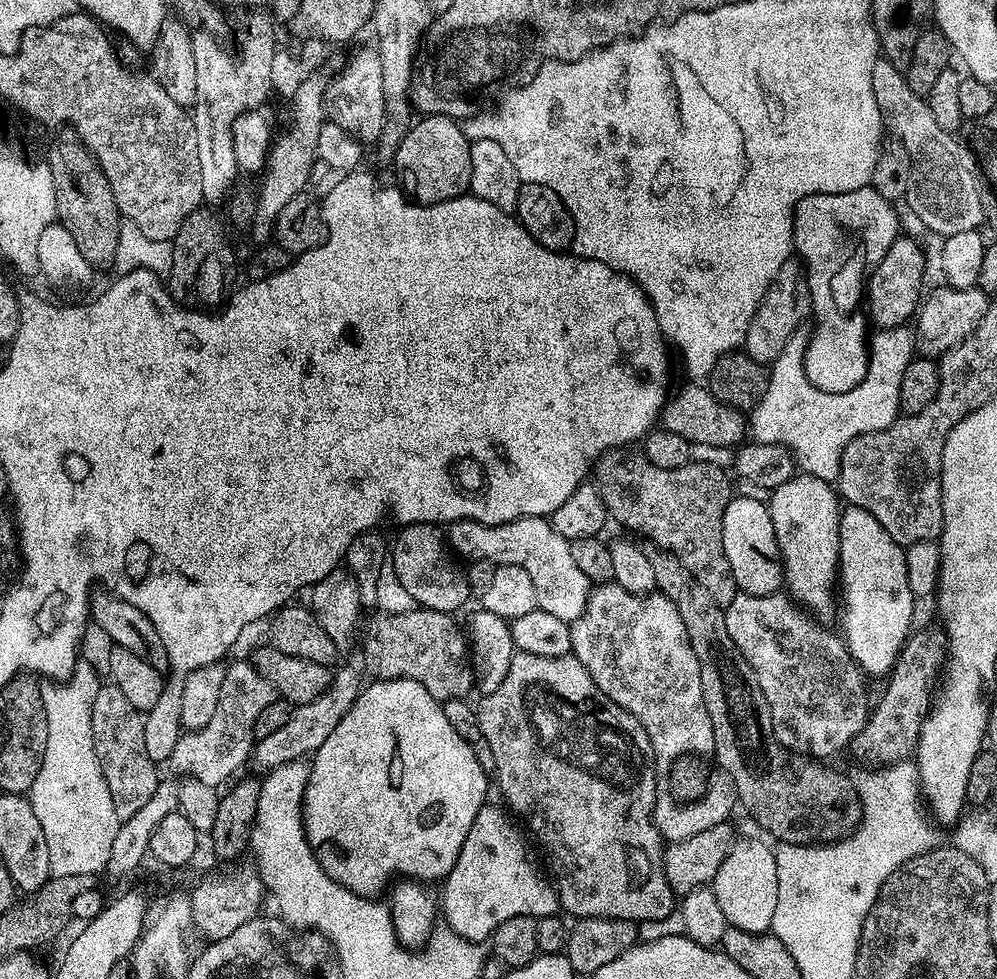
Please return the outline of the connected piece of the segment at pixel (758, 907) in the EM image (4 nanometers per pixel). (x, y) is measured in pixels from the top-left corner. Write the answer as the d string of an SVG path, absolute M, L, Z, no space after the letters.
M756 838L739 839L732 845L710 887L731 927L747 933L768 932L778 904L777 860L773 847Z

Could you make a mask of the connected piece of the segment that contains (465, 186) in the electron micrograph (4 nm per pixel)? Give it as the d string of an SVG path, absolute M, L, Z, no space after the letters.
M421 115L419 119L420 121L417 124L415 121L404 133L394 157L396 176L400 179L398 181L399 187L418 204L441 204L465 195L472 187L469 133L449 116Z

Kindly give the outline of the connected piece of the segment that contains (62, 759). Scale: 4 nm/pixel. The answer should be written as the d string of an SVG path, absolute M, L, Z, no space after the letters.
M80 658L67 680L44 692L46 754L42 758L42 770L38 770L38 778L34 778L30 799L38 823L42 825L42 834L46 834L53 876L92 876L96 872L103 873L108 866L110 846L114 846L114 838L122 823L114 810L114 798L110 798L110 786L106 786L106 778L94 750L92 711L101 683L102 676L84 658Z

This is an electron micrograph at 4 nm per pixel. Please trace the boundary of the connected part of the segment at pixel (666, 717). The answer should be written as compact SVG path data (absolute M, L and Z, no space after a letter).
M598 584L588 593L586 610L574 621L571 621L570 642L571 655L586 666L590 678L622 710L634 714L646 730L650 738L650 746L654 750L656 759L656 801L652 817L656 828L665 841L694 838L694 834L702 834L702 830L710 830L710 826L718 826L729 819L732 807L737 807L736 789L731 786L720 788L716 793L705 794L695 802L678 802L670 791L669 781L664 781L672 771L672 765L689 754L714 753L714 730L712 719L706 710L706 702L702 694L702 678L700 677L700 663L694 654L694 646L688 637L686 622L682 622L682 614L676 609L671 598L663 594L645 594L635 596L617 584Z

